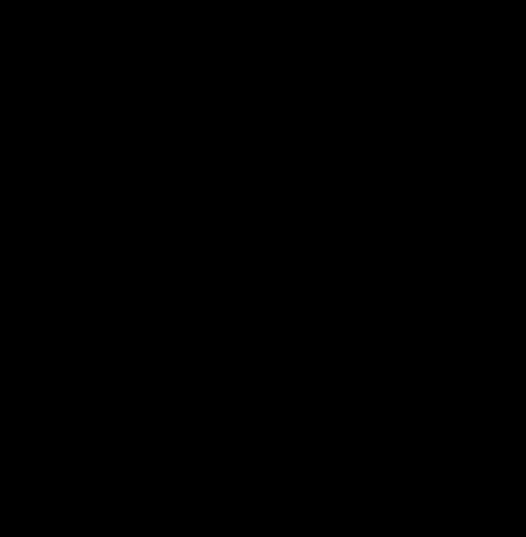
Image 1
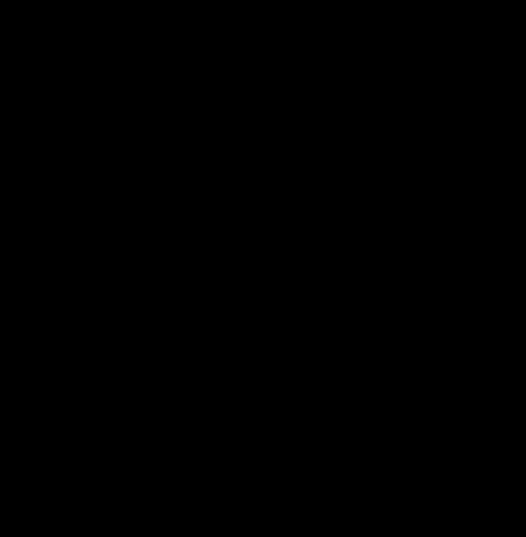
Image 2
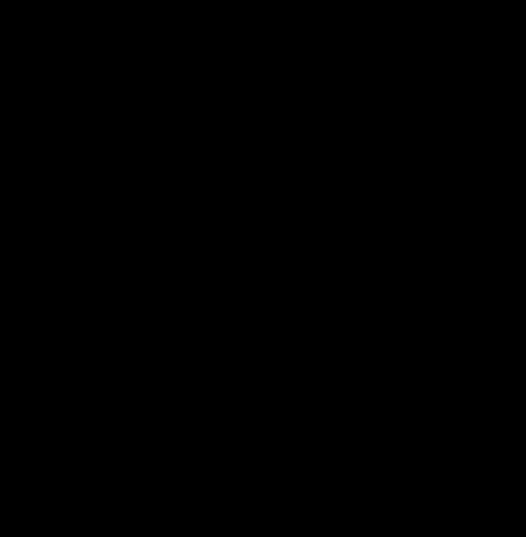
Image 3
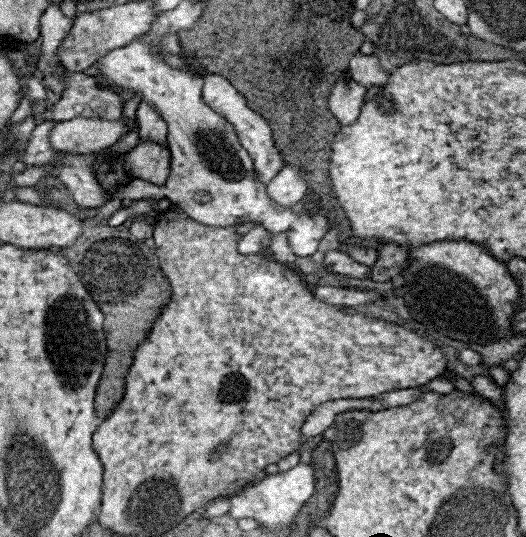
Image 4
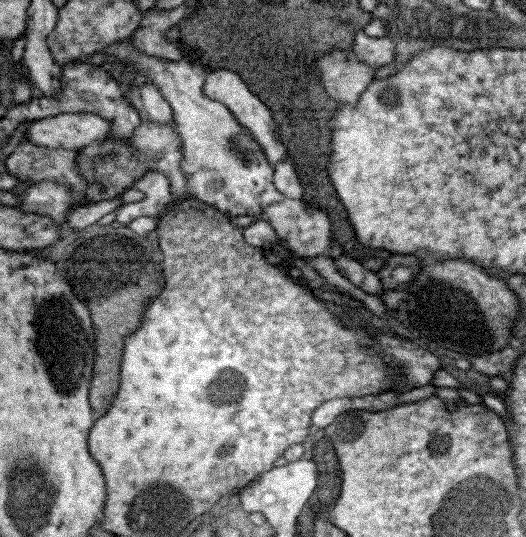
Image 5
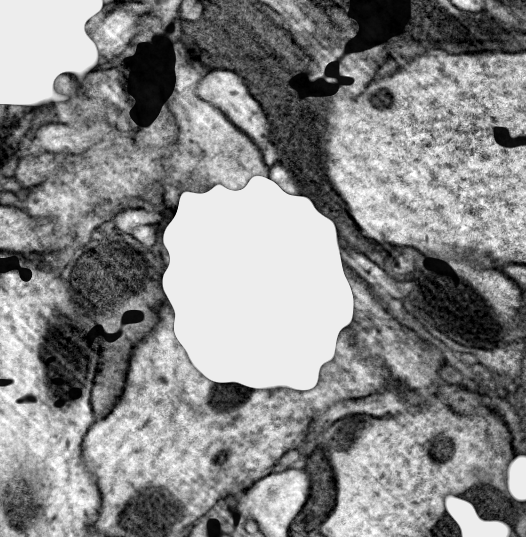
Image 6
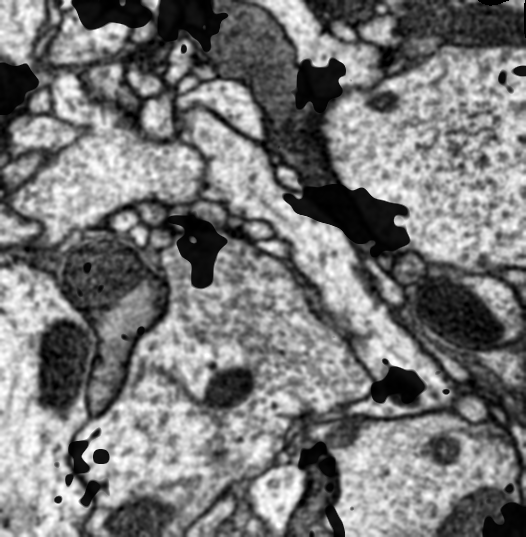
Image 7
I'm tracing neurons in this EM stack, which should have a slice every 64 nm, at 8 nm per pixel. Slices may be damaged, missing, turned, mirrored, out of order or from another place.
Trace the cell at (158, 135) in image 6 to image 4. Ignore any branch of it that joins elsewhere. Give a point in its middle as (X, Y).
(151, 162)

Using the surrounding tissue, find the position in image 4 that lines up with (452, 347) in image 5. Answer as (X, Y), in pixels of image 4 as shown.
(462, 339)

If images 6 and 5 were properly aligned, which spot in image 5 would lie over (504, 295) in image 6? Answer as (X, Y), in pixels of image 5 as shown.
(505, 306)

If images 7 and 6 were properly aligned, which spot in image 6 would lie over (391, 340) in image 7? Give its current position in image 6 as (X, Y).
(392, 335)

